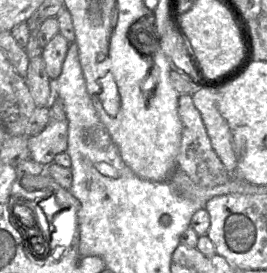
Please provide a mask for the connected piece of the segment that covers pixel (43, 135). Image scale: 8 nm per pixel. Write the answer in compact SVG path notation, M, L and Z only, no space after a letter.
M54 94L49 104L49 120L38 135L28 137L30 159L48 166L68 144L68 121L62 100Z

